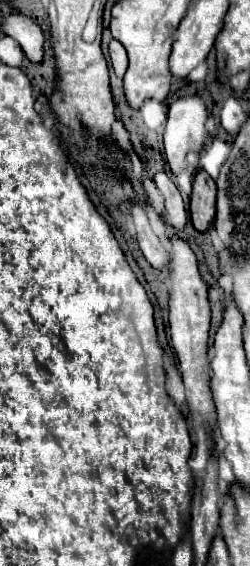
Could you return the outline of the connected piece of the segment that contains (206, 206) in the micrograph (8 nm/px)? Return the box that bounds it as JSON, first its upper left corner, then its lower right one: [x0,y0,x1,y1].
[190,170,216,232]

